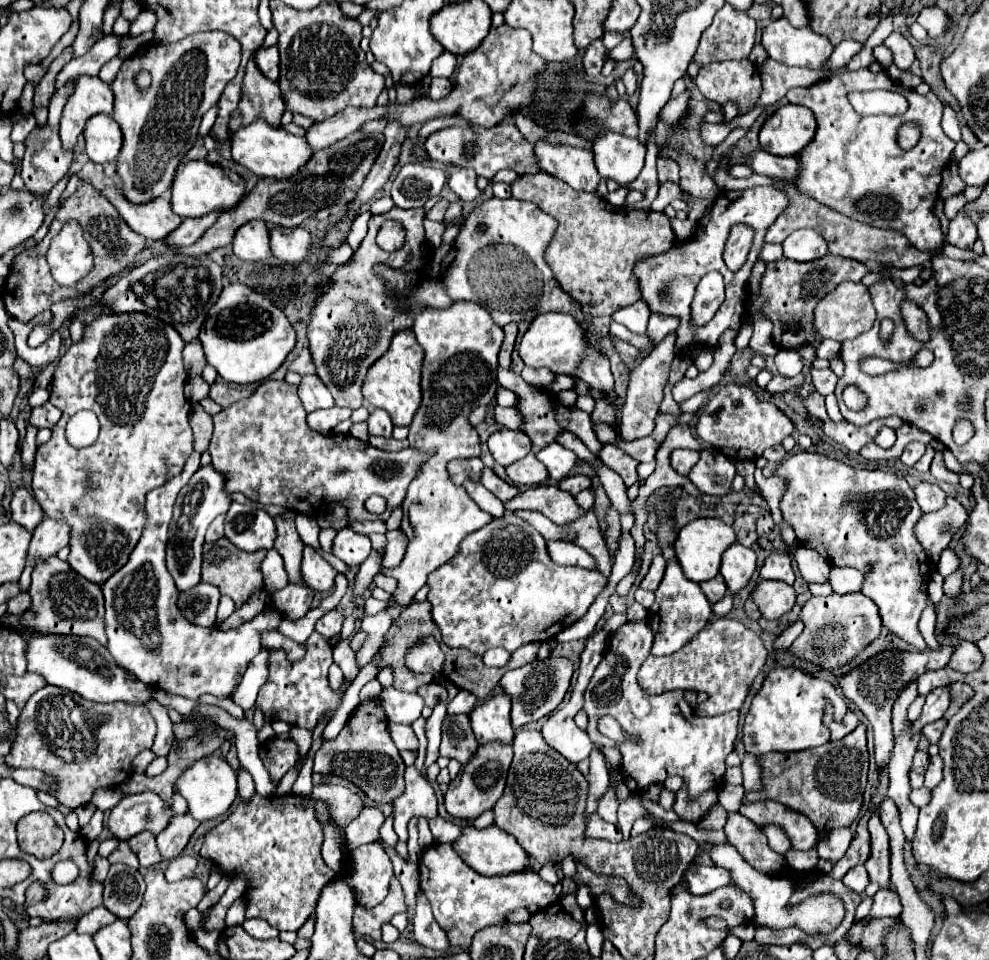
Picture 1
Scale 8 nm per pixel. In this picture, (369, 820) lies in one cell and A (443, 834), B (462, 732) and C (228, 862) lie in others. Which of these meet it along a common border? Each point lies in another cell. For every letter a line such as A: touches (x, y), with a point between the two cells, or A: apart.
A: apart
B: apart
C: touches (354, 818)

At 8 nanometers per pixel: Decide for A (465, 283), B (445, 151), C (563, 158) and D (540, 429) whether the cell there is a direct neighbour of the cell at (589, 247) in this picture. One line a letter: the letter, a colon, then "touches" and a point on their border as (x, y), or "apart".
A: touches (546, 250)
B: touches (529, 173)
C: touches (567, 183)
D: apart

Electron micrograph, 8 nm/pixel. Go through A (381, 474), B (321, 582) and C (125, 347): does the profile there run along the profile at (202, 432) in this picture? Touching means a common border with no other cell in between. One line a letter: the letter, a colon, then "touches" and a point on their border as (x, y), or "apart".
A: touches (211, 433)
B: apart
C: touches (191, 428)

